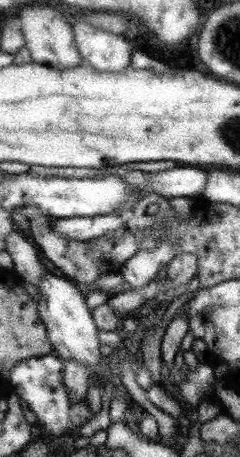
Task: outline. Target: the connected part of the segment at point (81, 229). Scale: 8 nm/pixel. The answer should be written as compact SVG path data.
M116 214L101 216L73 217L57 219L49 224L49 227L59 235L72 241L90 241L97 237L103 237L106 232L113 232L117 228L127 229L126 217Z

